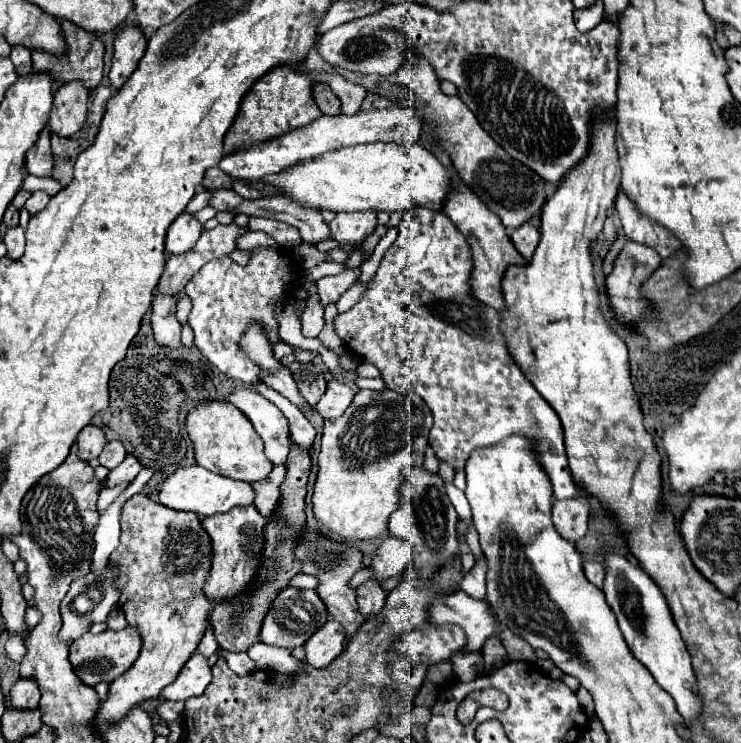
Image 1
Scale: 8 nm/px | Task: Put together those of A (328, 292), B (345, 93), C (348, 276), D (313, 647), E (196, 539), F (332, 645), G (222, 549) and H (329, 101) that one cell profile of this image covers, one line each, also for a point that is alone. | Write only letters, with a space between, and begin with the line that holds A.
A C
B
D F
E
G
H

